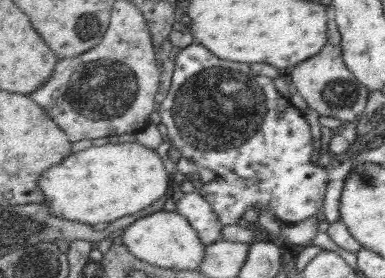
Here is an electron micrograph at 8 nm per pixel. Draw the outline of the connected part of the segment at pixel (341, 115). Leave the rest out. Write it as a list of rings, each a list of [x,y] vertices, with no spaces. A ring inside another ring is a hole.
[[[325,43],[324,47],[303,62],[299,62],[286,72],[290,82],[295,84],[297,93],[307,102],[310,108],[320,115],[333,116],[342,122],[356,122],[367,104],[369,91],[349,71],[342,59],[340,45]]]

